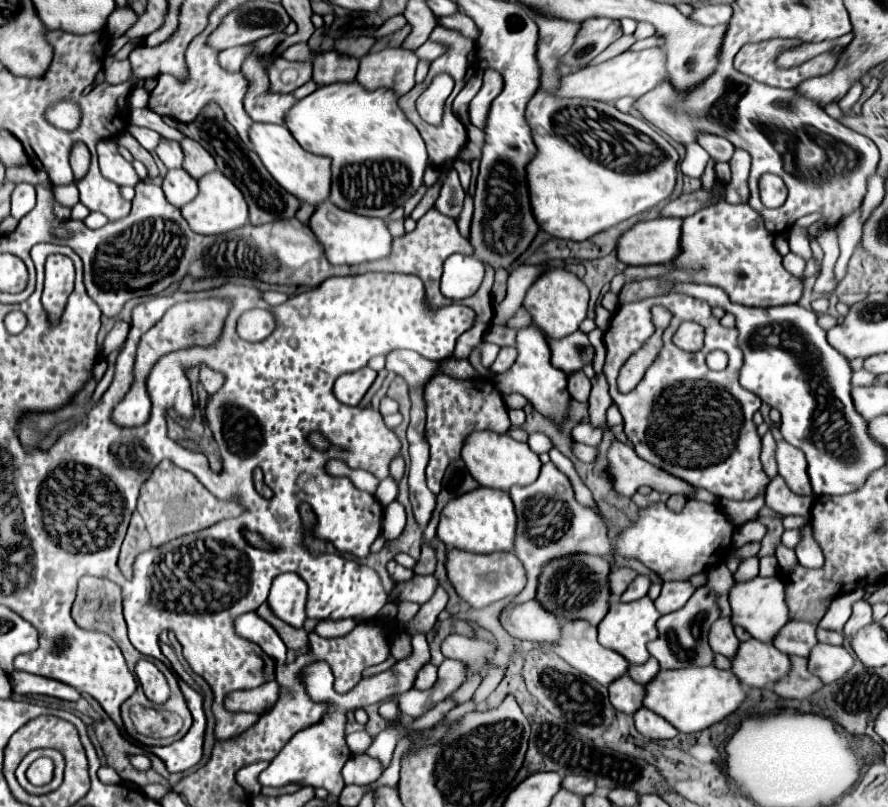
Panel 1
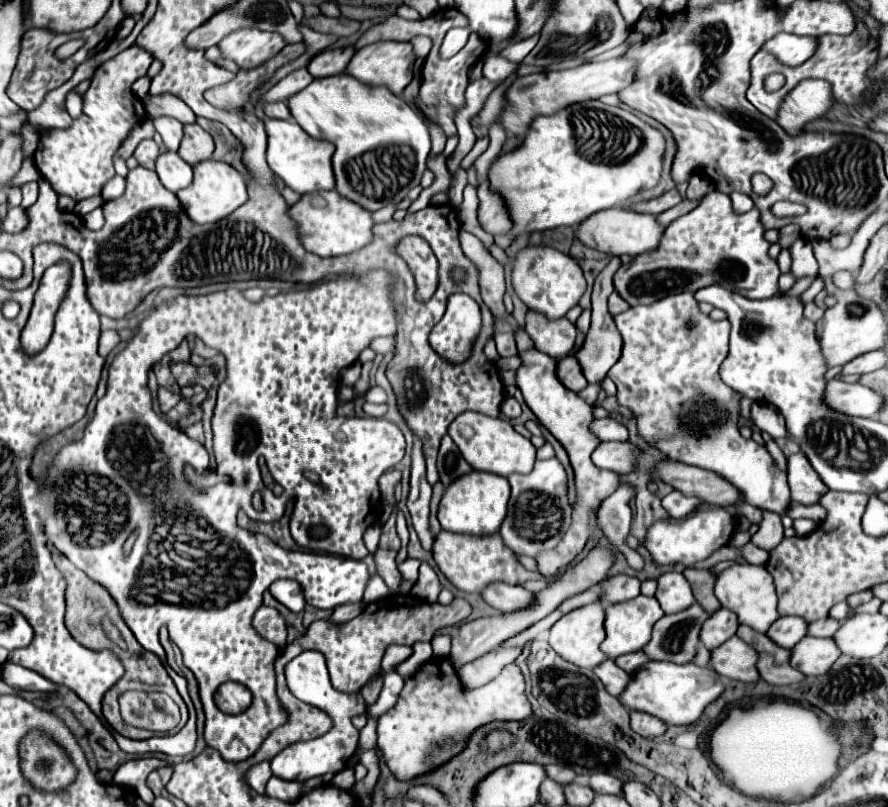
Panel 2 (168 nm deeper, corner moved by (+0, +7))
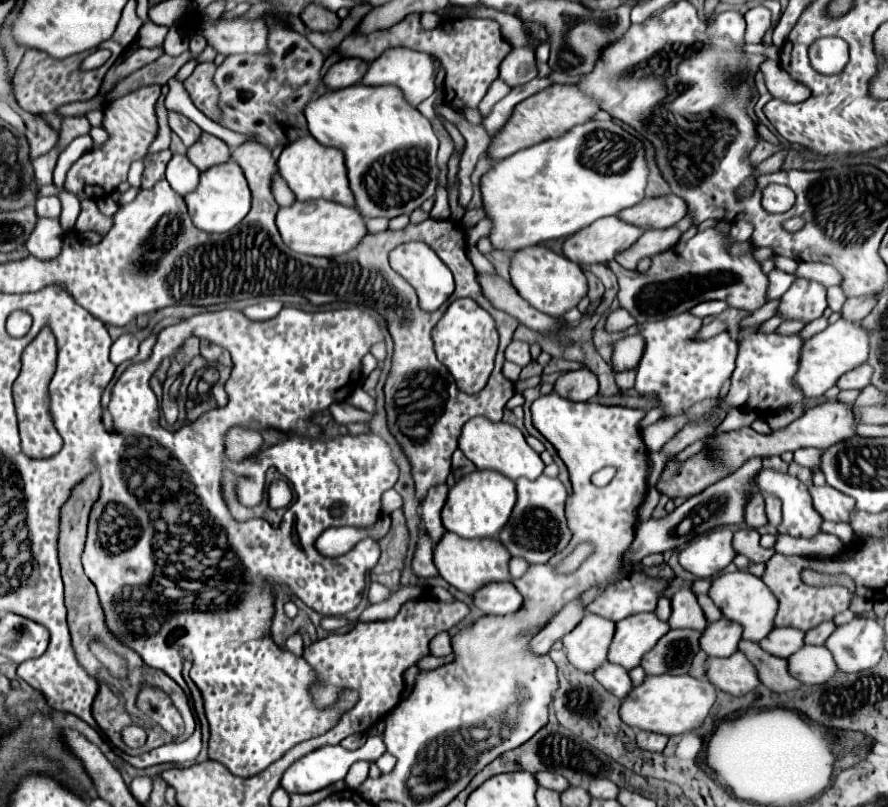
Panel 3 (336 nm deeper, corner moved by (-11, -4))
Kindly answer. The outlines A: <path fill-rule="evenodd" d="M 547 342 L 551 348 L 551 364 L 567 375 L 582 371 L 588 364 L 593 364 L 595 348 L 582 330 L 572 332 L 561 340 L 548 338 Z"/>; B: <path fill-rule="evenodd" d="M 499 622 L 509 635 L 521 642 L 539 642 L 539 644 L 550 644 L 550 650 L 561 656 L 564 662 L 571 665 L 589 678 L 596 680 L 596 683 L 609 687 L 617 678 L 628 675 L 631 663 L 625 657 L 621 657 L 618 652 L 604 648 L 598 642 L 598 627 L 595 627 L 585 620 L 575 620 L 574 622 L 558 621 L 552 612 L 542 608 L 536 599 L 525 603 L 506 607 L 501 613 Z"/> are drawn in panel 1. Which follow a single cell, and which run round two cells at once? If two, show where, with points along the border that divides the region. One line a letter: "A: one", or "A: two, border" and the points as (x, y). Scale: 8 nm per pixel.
A: one
B: two, border (560, 621), (560, 638), (551, 646)

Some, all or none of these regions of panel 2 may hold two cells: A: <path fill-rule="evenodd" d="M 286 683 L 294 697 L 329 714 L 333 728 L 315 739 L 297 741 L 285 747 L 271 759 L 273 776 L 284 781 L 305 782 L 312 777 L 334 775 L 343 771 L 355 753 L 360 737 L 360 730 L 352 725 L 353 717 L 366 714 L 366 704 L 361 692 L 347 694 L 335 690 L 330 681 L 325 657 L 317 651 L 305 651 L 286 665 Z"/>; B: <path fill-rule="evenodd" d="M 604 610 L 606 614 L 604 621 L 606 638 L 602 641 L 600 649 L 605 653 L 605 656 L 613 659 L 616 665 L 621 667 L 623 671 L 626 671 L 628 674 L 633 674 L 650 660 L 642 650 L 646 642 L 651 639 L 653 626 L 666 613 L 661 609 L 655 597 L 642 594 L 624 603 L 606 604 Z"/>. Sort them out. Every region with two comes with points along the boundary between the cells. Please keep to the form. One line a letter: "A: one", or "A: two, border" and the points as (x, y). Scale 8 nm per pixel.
A: one
B: two, border (641, 650), (620, 654), (614, 660)

